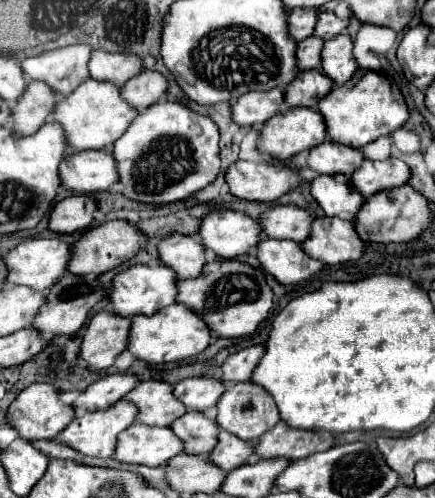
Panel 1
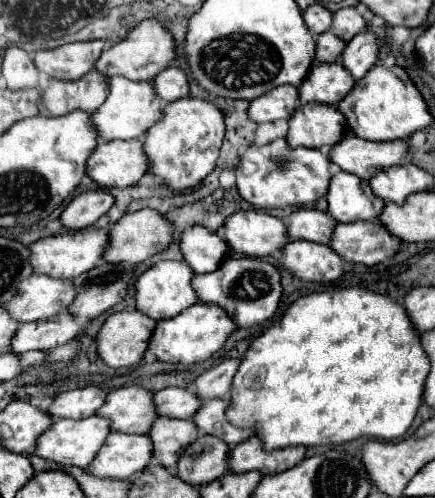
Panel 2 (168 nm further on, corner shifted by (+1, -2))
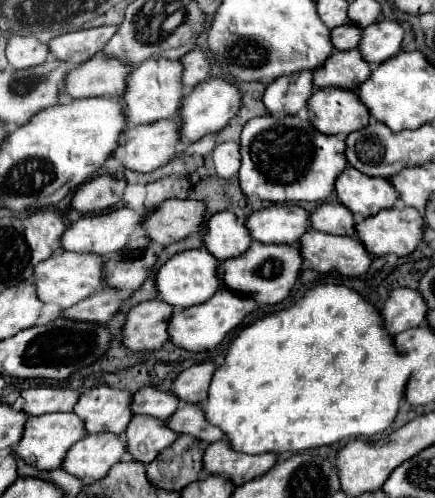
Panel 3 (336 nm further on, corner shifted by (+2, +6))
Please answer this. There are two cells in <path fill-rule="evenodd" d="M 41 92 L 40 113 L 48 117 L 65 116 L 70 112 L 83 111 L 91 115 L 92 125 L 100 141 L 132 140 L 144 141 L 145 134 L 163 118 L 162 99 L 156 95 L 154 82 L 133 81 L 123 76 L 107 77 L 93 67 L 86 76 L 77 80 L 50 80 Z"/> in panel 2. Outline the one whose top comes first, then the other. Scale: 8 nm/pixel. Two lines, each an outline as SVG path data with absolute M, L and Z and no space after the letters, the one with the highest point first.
M93 67L77 80L50 80L41 92L40 113L48 117L70 112L95 113L108 95L108 77Z
M123 76L108 77L108 95L103 105L92 113L92 125L99 135L100 141L132 140L144 141L145 134L163 118L165 103L154 90L154 82L150 80L133 81Z

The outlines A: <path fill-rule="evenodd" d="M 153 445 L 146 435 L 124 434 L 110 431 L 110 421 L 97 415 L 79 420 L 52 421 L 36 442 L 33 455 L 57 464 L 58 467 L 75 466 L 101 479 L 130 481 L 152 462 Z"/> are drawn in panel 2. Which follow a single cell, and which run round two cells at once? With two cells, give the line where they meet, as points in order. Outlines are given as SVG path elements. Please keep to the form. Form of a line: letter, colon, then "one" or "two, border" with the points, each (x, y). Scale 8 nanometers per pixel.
A: two, border (110, 431), (93, 459), (83, 468)

